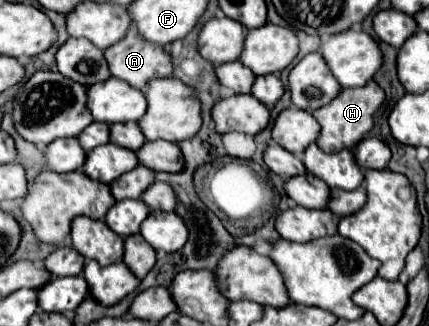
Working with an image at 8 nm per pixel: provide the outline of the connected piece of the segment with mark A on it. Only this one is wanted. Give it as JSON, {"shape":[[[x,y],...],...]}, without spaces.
{"shape":[[[135,26],[129,28],[125,40],[119,40],[105,50],[105,60],[111,76],[137,90],[145,90],[151,78],[171,76],[173,70],[169,54],[161,46],[141,40]]]}

